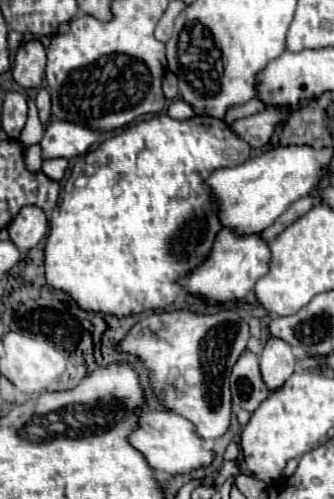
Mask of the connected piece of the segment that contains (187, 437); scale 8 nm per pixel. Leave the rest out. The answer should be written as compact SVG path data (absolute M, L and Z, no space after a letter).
M141 408L141 424L129 434L129 444L137 448L153 470L163 470L167 474L185 474L197 466L209 464L213 454L201 448L201 440L193 432L193 424L167 410Z

